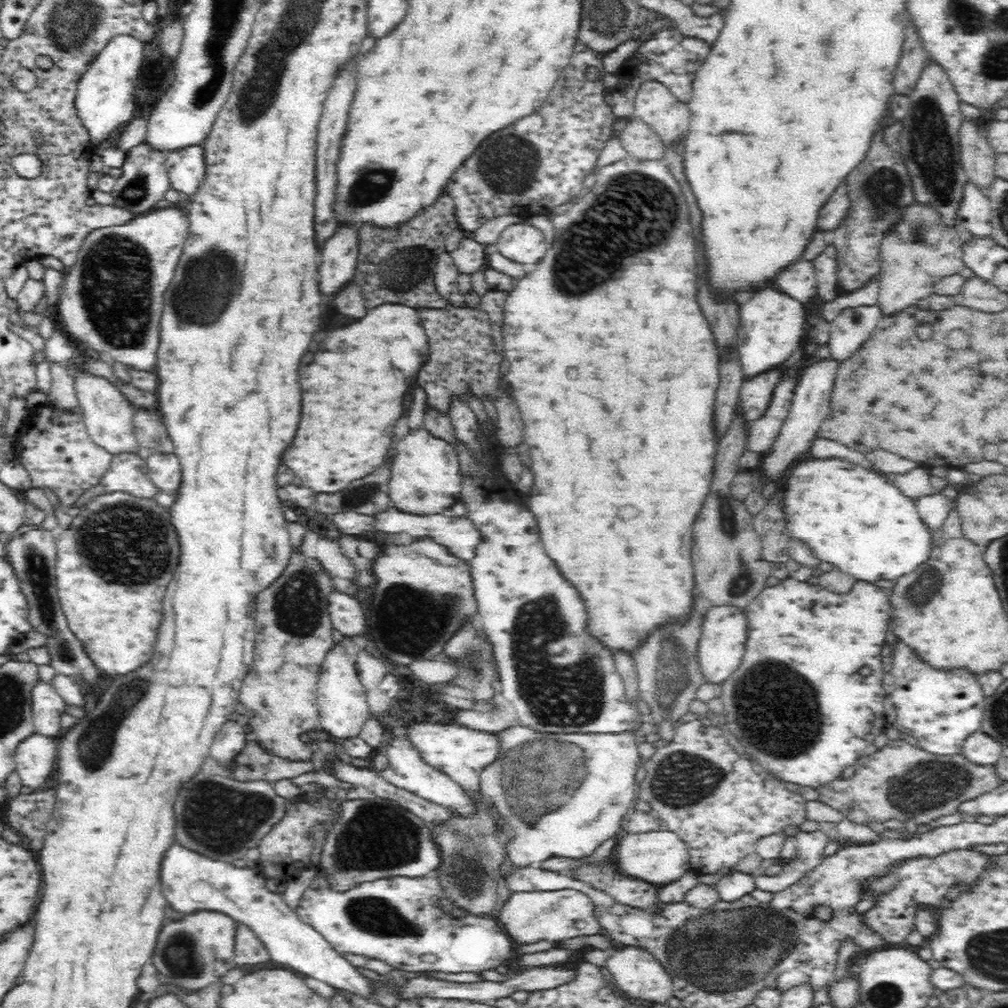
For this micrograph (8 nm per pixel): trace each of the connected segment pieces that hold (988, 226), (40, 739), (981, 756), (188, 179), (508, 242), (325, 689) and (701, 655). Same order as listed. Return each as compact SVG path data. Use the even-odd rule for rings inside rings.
M972 182L965 186L964 196L958 211L959 228L981 240L992 239L991 205L985 192Z
M34 733L23 740L16 749L15 772L21 778L21 784L36 791L46 790L48 778L54 772L59 746L52 737Z
M980 730L965 741L961 754L976 765L993 765L1001 755L1003 744Z
M203 145L166 152L166 169L172 189L194 195L206 178Z
M526 221L508 226L495 243L502 256L520 264L537 264L548 250L544 234Z
M344 636L328 654L320 672L318 682L318 700L320 700L320 720L318 726L332 736L336 742L342 738L350 738L360 734L362 725L374 718L370 711L366 689L362 686L357 671L358 646L352 638Z
M732 606L708 609L701 621L700 632L700 640L697 641L697 662L700 674L704 677L704 683L721 686L741 665L748 632L746 616Z

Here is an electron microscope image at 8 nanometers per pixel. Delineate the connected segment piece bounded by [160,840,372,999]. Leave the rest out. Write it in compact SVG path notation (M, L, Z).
M176 840L166 850L160 864L160 880L167 904L178 912L218 911L244 925L264 943L272 960L308 977L317 978L335 990L349 991L368 999L372 987L356 966L340 953L312 926L300 920L281 894L266 889L266 878L255 868L236 868L232 863L211 860L182 846Z

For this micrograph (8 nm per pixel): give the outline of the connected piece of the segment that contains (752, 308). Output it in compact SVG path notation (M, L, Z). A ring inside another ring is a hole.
M768 287L752 292L750 300L739 305L740 323L736 330L736 347L745 379L756 377L786 362L801 344L804 322L807 322L808 315L804 312L802 302Z

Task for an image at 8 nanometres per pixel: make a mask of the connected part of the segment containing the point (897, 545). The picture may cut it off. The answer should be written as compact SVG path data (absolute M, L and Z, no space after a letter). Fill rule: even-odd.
M808 456L794 466L784 478L782 503L785 516L782 526L795 539L804 540L818 560L830 562L852 574L856 580L865 582L895 581L928 560L928 551L933 547L932 531L922 524L914 502L904 498L898 488L888 484L882 476L838 458L818 460Z

